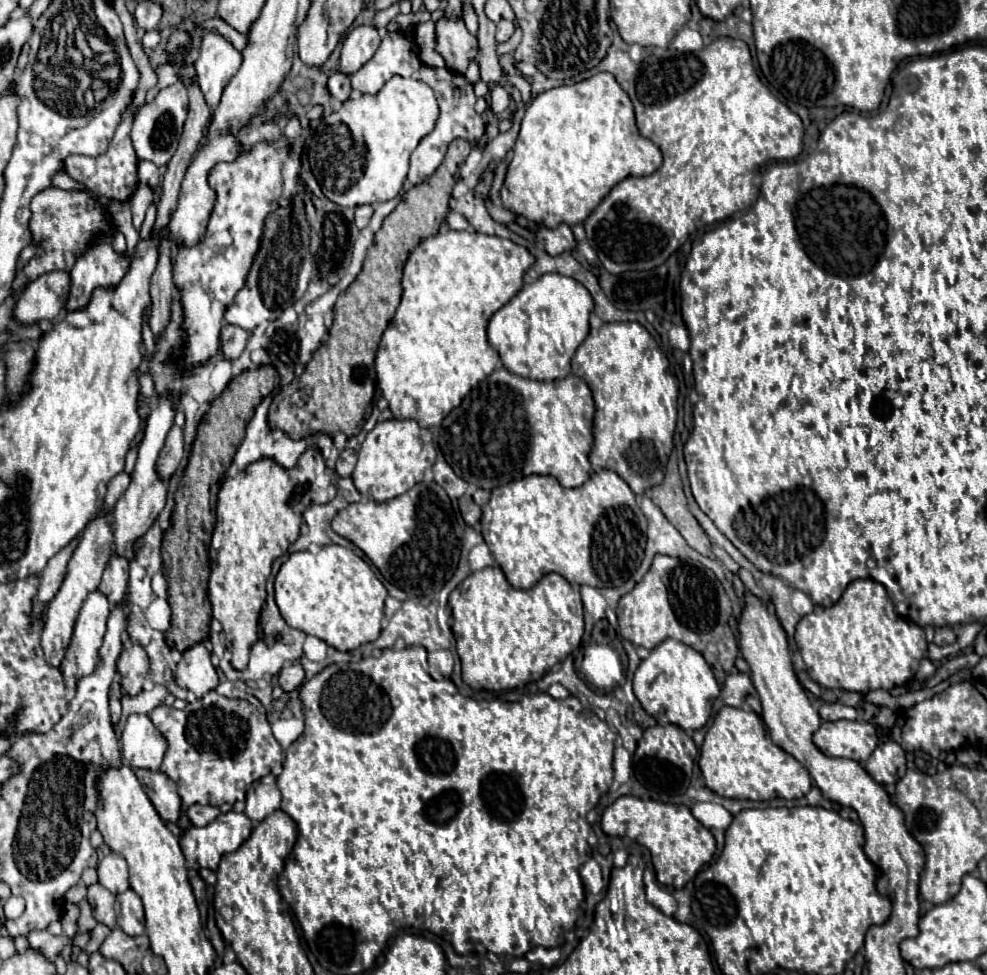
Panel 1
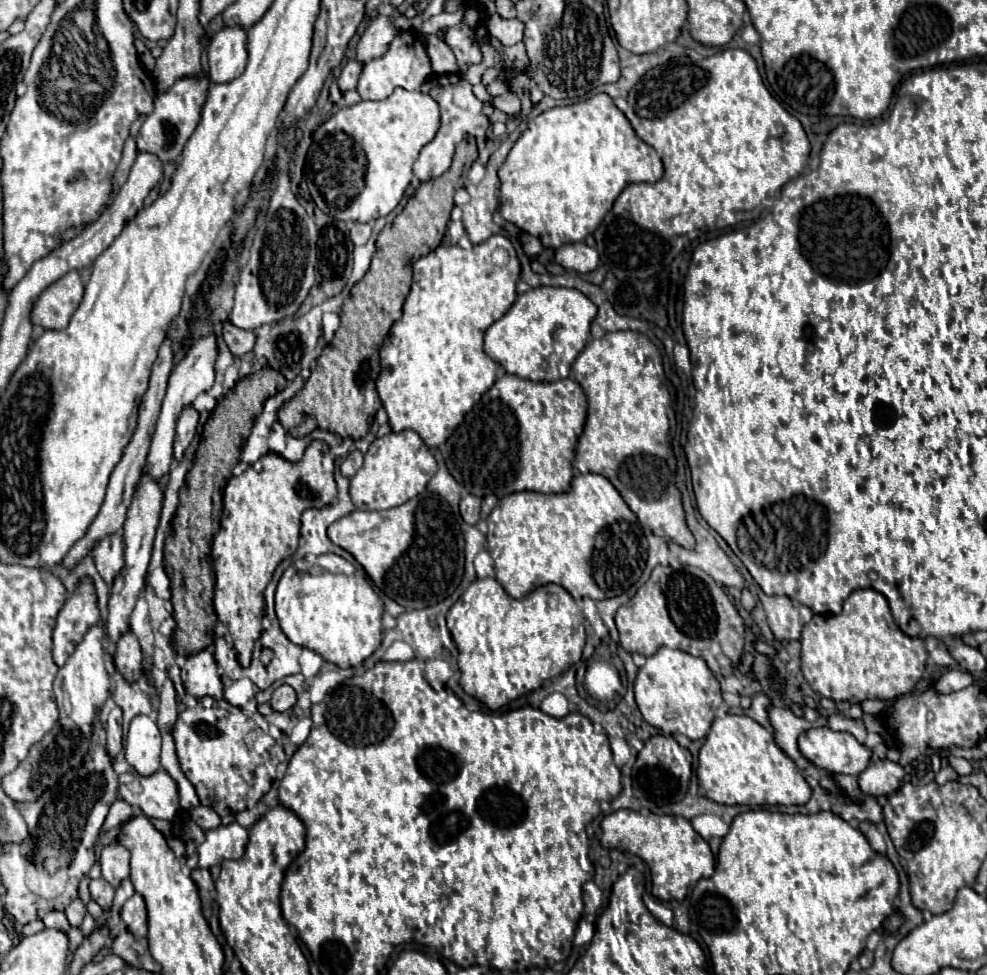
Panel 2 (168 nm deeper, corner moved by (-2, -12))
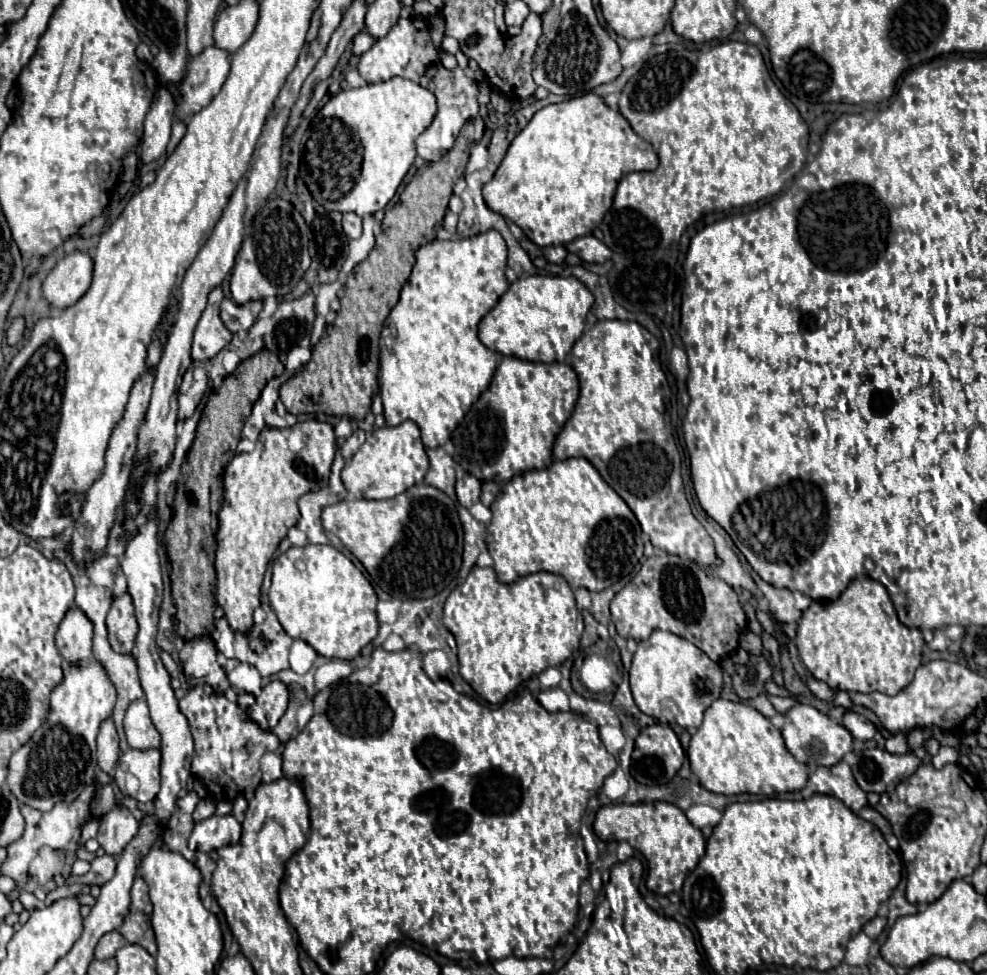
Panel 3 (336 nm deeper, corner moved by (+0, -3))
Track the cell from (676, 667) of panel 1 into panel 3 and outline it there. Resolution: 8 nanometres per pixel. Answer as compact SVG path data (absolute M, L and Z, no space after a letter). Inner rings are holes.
M654 630L646 640L638 642L638 650L634 652L630 666L630 690L636 706L644 714L666 722L664 702L670 700L676 706L672 722L682 728L698 728L704 712L720 698L722 668L692 642L666 630Z

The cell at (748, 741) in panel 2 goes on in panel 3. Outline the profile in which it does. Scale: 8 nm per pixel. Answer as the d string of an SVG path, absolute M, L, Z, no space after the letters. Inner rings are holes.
M718 698L706 712L690 740L688 760L700 784L716 794L780 794L802 790L808 782L808 766L798 762L784 746L780 730L766 716L744 702Z

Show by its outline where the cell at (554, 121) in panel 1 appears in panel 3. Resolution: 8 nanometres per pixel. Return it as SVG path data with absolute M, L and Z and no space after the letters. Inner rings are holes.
M588 92L584 96L538 110L528 126L512 140L494 178L484 186L482 196L490 210L520 226L536 246L560 246L578 236L590 234L602 222L604 214L612 206L616 186L624 174L656 168L658 156L652 144L642 140L618 110L608 108L600 96Z

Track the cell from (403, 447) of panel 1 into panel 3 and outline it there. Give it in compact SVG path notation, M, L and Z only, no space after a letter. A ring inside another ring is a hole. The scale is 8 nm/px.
M406 420L398 426L382 426L366 434L366 442L352 456L352 460L342 468L342 482L354 498L384 500L398 496L420 484L428 472L426 448L420 440L420 430L412 420Z

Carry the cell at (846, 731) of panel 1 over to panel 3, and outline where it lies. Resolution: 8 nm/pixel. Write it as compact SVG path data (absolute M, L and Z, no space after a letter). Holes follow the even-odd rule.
M796 702L786 714L784 714L784 726L780 730L784 744L788 752L798 760L808 766L834 766L840 762L840 758L852 750L852 734L840 726L838 722L830 720L826 714L816 710L814 706L800 704Z

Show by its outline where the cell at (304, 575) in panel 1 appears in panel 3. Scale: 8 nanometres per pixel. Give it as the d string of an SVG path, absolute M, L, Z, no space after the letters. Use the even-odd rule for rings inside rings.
M328 544L292 546L276 558L268 598L286 634L308 642L324 658L352 660L378 634L374 588L352 560Z

